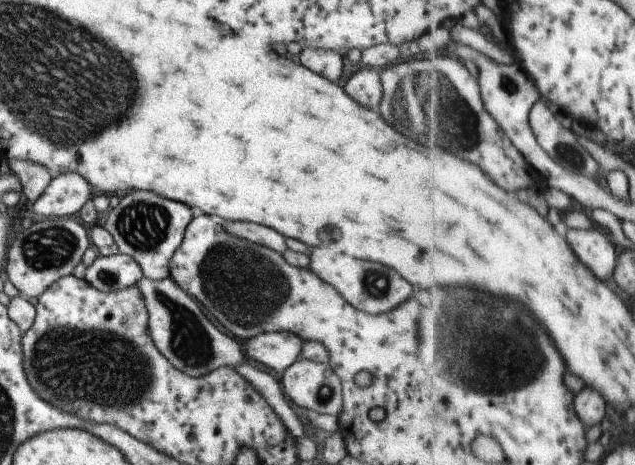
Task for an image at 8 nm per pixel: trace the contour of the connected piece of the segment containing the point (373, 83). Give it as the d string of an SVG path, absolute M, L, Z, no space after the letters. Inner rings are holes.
M362 68L350 76L344 83L344 93L354 97L356 103L364 107L376 107L381 96L381 85L378 74L372 69Z

